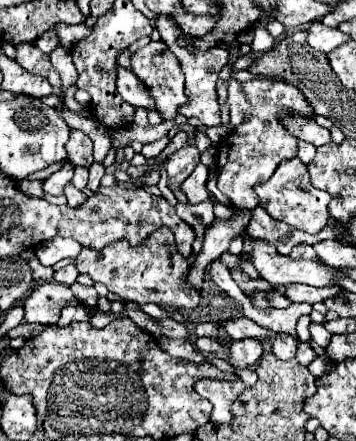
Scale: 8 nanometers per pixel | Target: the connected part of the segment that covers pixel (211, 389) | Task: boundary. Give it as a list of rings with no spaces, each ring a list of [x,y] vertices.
[[[202,378],[196,382],[194,390],[210,400],[214,404],[212,410],[212,422],[214,424],[226,424],[230,422],[232,414],[230,414],[230,406],[236,402],[236,398],[244,392],[246,384],[238,378],[238,380],[218,380],[218,378]]]

